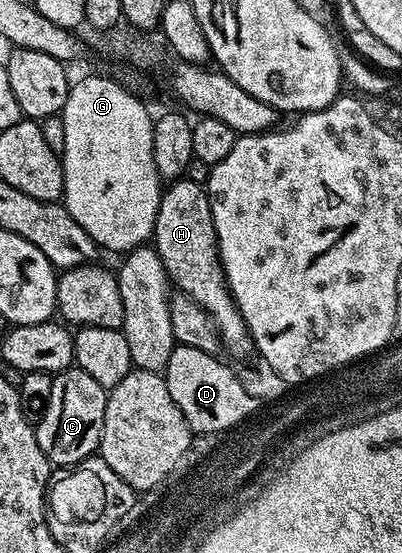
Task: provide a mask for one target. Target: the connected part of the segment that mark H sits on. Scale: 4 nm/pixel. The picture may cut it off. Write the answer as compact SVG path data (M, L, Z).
M179 177L163 190L160 209L156 213L152 246L158 252L160 261L164 261L171 284L209 313L222 338L223 348L234 355L251 354L254 342L226 284L226 274L218 256L216 225L212 221L212 209L203 184Z

